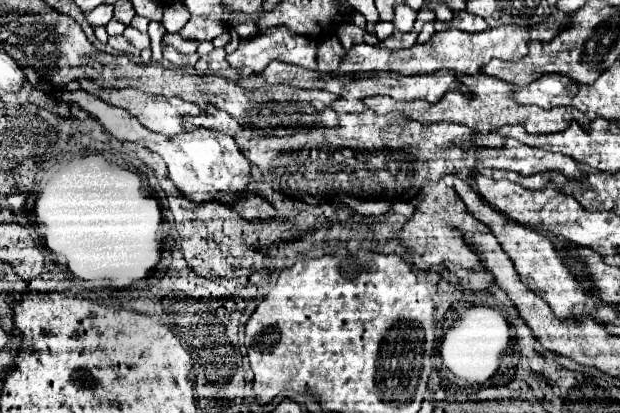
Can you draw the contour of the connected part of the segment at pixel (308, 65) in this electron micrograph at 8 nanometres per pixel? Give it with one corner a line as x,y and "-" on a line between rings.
273,27
273,29
267,29
259,35
255,35
255,37
241,39
237,51
227,55
227,61
229,61
231,67
237,67
237,69
247,69
249,67
253,73
265,69
273,59
315,71
317,69
317,41
307,39
303,35
295,35
287,27

